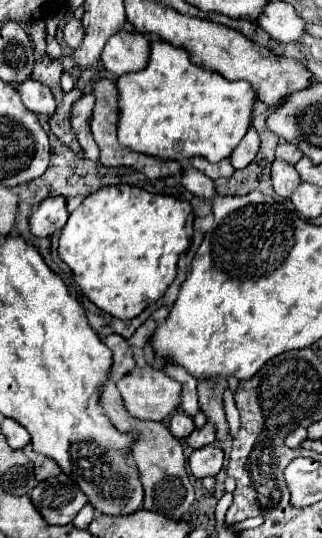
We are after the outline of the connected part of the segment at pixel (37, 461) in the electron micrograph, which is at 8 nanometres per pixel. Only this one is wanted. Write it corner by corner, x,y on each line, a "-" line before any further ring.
27,444
27,446
23,448
23,452
25,452
25,456
31,458
31,462
33,462
33,466
35,466
35,476
37,476
39,482
43,482
43,480
47,480
47,478
51,478
51,476
61,474
59,466
57,466
51,458
45,458
45,456
41,456
41,454
37,456
37,454
33,452
33,448
31,448
31,444

